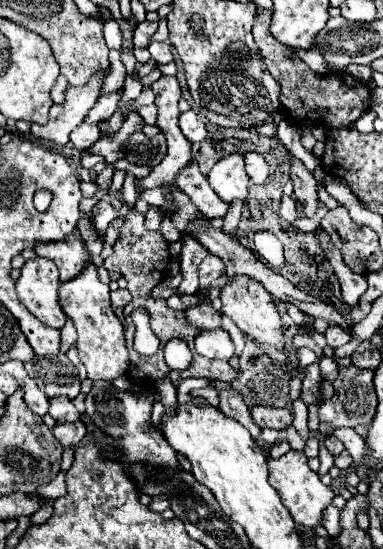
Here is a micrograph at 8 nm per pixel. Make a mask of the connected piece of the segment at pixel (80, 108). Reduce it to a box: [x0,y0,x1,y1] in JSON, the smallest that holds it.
[31,72,107,146]

